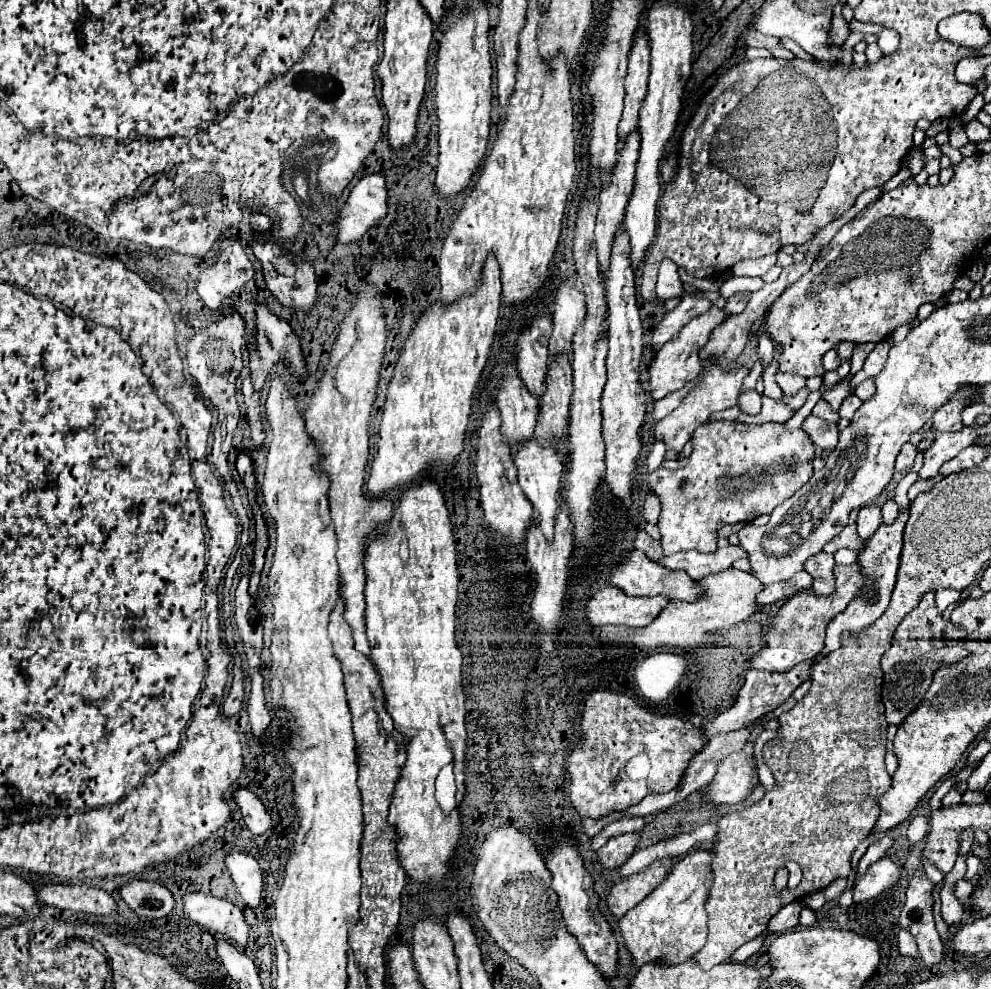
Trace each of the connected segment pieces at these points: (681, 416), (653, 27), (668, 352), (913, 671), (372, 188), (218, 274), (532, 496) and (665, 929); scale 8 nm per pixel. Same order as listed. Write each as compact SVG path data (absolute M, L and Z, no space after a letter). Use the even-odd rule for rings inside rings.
M715 363L711 367L711 371L685 395L681 405L657 423L655 439L663 439L667 449L671 449L671 451L681 451L683 445L691 439L693 431L701 423L705 423L711 413L717 413L717 411L723 411L723 409L729 409L729 407L737 405L739 395L741 395L741 387L743 387L743 379L747 375L749 375L749 367L745 367L745 365L737 365L733 369L723 369L721 365Z
M655 3L649 9L649 37L651 37L651 75L649 75L649 93L641 107L641 153L635 173L635 187L625 213L625 231L631 243L631 267L633 273L639 271L645 253L655 237L655 213L659 199L659 161L663 159L665 145L673 137L675 123L681 111L681 95L683 87L691 75L691 19L689 13L679 9L675 3Z
M711 305L707 313L703 315L697 315L693 317L687 327L681 327L681 331L669 341L665 343L665 347L661 347L661 351L657 353L657 357L653 359L651 367L649 367L649 389L651 389L651 397L657 401L661 397L665 397L667 393L671 391L677 391L681 389L687 381L691 381L693 377L697 377L701 373L701 365L703 365L703 359L701 359L701 349L703 345L709 341L709 335L711 331L721 325L725 319L729 317L727 309L723 307L715 307Z
M899 625L893 637L893 640L894 639L895 641L893 641L891 649L889 649L889 651L883 655L883 659L881 659L881 669L883 669L883 679L885 679L885 683L883 683L883 703L885 703L885 715L887 715L887 723L889 723L889 725L899 725L899 723L907 717L907 713L911 713L911 711L917 707L917 703L921 701L919 697L925 695L925 691L927 691L929 683L931 683L933 671L935 671L941 663L955 663L955 661L963 659L965 655L969 655L963 647L959 647L961 641L939 641L939 639L927 639L927 641L923 641L923 639L907 639L907 633L903 631L903 627L901 627L901 631L899 631Z
M381 175L363 177L353 187L343 211L339 213L337 239L341 243L359 241L369 227L373 229L387 217L387 201L385 179Z
M225 239L215 265L207 267L197 281L197 291L209 309L219 309L223 299L239 293L255 275L251 259L239 241Z
M529 439L523 443L523 447L515 453L515 465L517 465L517 473L519 473L519 485L525 493L525 497L533 503L535 513L537 513L537 523L541 533L545 535L545 539L553 541L553 527L555 527L555 515L559 511L559 479L563 473L563 463L559 459L559 455L551 449L551 447L541 447L537 443L537 439Z
M697 849L689 851L671 871L671 875L649 893L637 907L627 911L619 927L625 937L625 945L631 951L635 967L641 967L649 961L663 963L683 963L691 959L707 939L707 915L705 899L709 899L709 887L713 885L711 871L713 851Z

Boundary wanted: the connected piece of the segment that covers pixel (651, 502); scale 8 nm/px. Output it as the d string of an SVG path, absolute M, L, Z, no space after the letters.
M653 493L647 495L647 499L645 499L645 511L643 511L645 519L647 519L649 523L657 523L659 513L661 513L661 501L659 501L659 497L653 495Z

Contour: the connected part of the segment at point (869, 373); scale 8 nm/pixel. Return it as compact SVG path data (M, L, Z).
M881 341L881 343L875 345L875 349L873 349L873 351L869 353L869 357L865 359L863 369L857 372L850 380L852 394L857 385L867 379L867 377L875 377L875 375L883 369L883 365L885 365L885 361L887 361L887 353L889 353L889 349L891 349L891 345L889 345L887 341Z

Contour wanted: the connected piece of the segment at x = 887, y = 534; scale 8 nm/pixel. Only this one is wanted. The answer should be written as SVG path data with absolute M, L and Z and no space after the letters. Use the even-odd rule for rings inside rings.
M909 507L899 509L899 515L893 523L881 523L877 527L877 531L865 539L863 549L859 551L857 557L857 565L861 567L861 571L865 571L865 575L869 575L869 581L873 583L873 587L865 587L865 595L857 595L857 599L853 599L853 603L849 603L849 607L845 607L845 611L841 611L841 615L835 615L829 625L827 625L827 635L825 635L825 647L821 651L821 655L829 655L835 649L841 647L841 633L843 631L861 631L869 625L875 623L875 619L879 615L883 615L883 611L887 609L889 601L891 601L891 591L895 585L895 575L897 575L897 567L899 567L899 557L901 557L901 535L903 535L903 527L907 523L907 513Z

